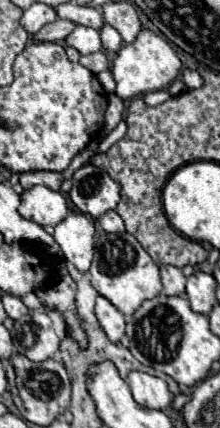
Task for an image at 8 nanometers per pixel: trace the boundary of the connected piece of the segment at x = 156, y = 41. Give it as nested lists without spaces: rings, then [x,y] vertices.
[[[143,29],[132,44],[124,44],[112,62],[112,76],[116,80],[116,94],[122,100],[168,88],[180,74],[182,62],[170,42],[152,30]]]

